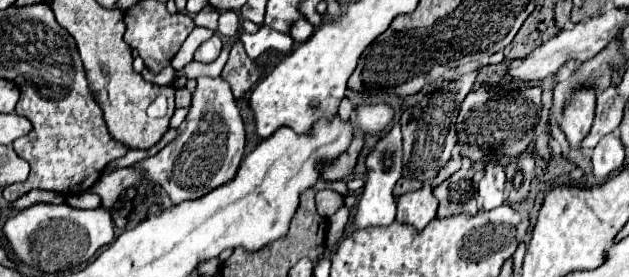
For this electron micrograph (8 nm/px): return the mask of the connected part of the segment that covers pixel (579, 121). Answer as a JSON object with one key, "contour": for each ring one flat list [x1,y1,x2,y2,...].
{"contour":[[581,88,571,96,561,118,561,130,565,132,571,148,579,148,589,134,595,118,595,92]]}

